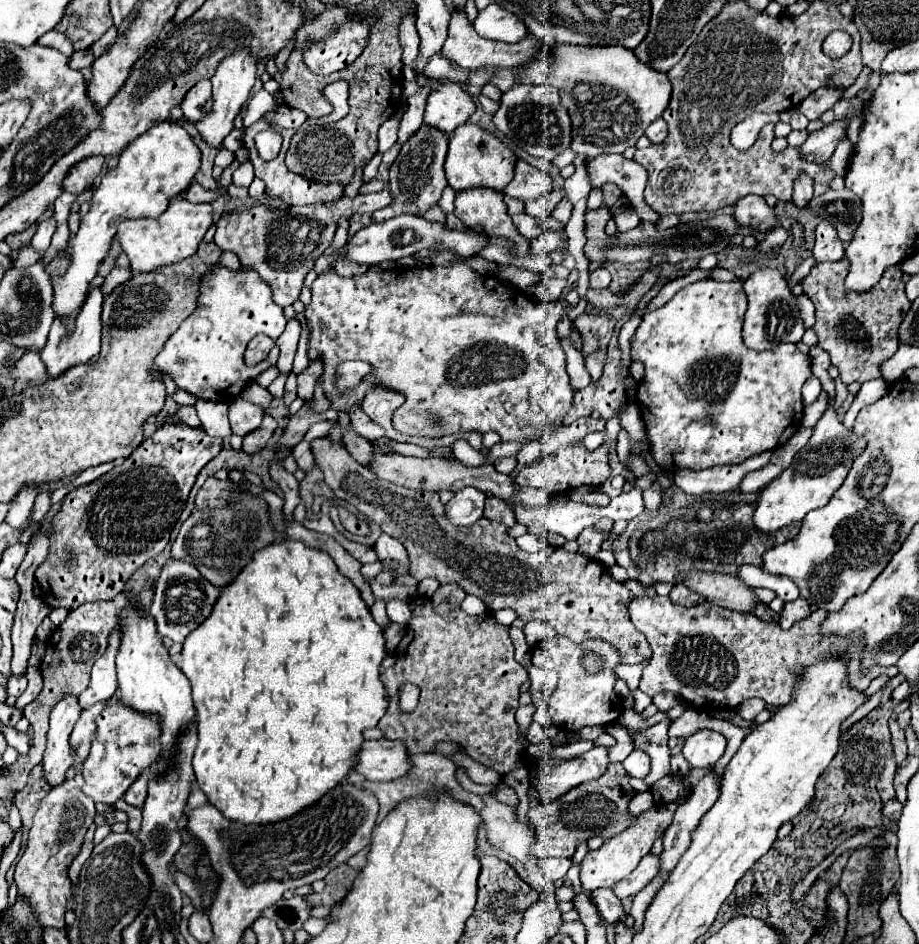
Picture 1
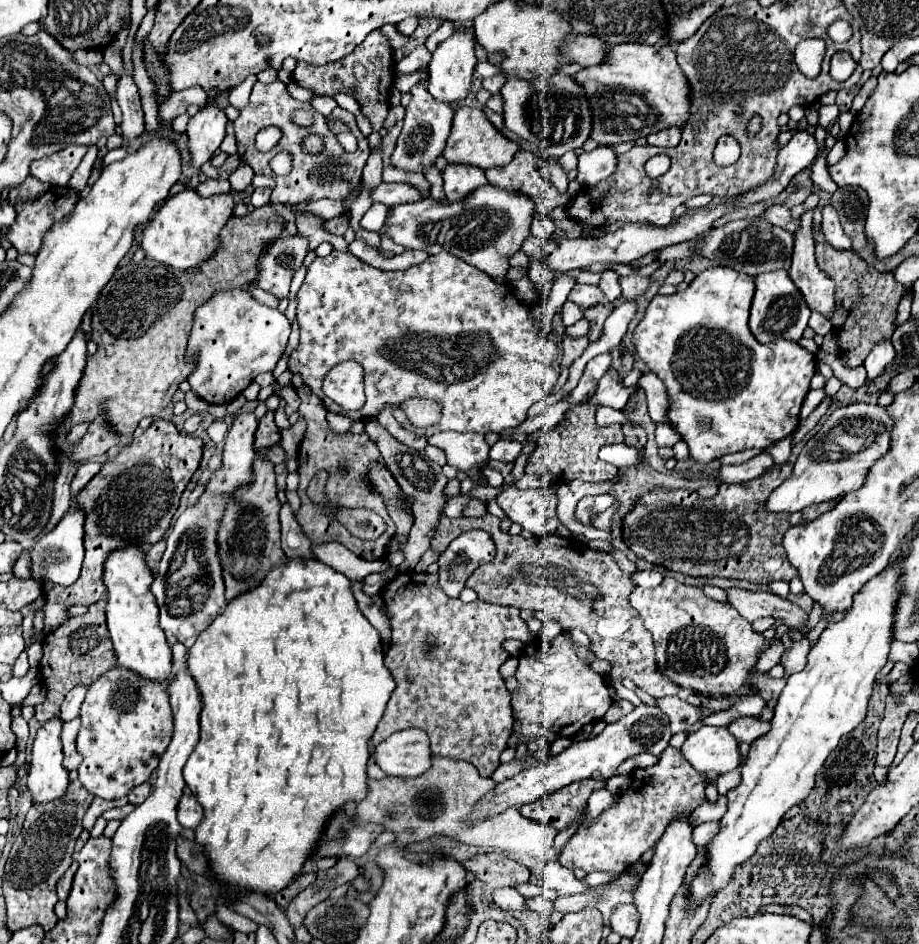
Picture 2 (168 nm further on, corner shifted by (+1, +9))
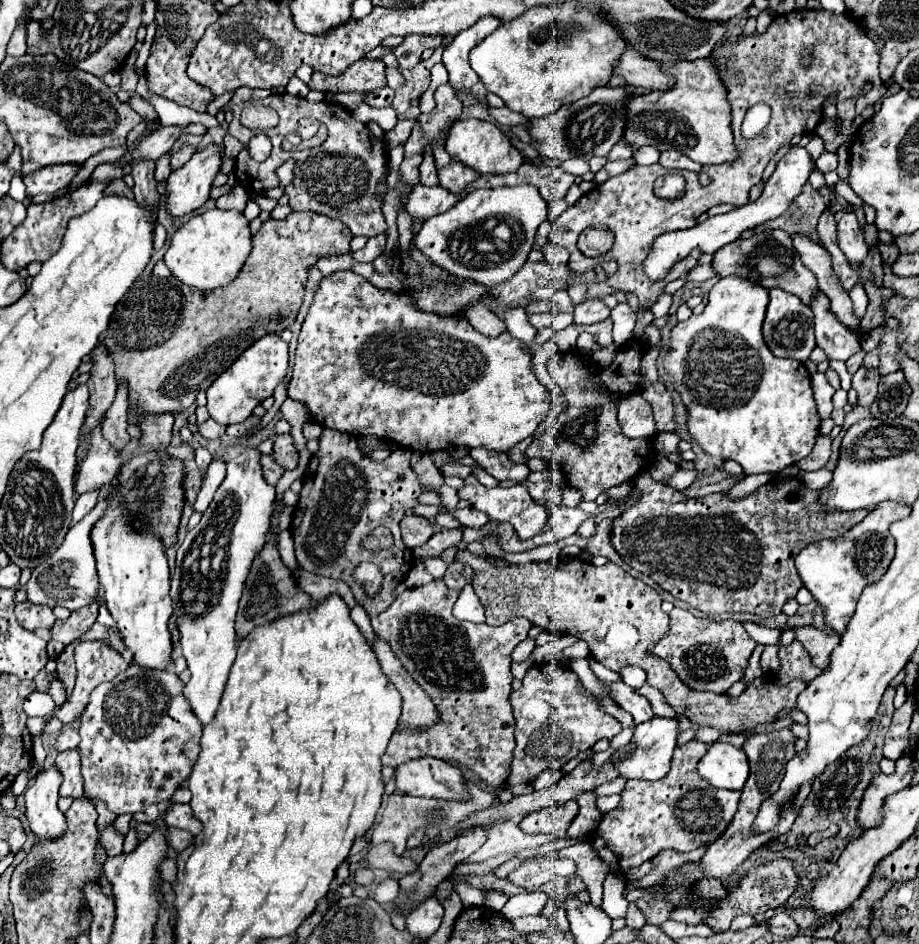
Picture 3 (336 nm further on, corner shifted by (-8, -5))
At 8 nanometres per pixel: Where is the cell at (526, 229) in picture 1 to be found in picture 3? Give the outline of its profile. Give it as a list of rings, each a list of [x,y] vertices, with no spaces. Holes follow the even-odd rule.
[[[547,242],[543,246],[543,254],[545,254],[545,260],[551,264],[567,264],[569,262],[569,252],[561,246],[551,244],[551,242]]]

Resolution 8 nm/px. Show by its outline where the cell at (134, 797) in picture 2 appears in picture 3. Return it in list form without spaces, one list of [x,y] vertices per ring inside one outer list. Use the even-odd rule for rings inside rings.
[[[153,804],[153,806],[145,808],[143,812],[135,812],[135,814],[133,814],[133,820],[135,820],[135,822],[157,822],[159,814],[161,814],[161,812],[159,812],[159,806]]]

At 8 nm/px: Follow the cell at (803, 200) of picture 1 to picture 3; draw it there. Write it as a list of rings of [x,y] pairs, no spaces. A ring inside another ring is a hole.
[[[819,292],[819,300],[815,302],[813,314],[817,346],[827,354],[829,360],[845,362],[849,356],[861,350],[859,334],[843,328],[843,324],[839,324],[835,316],[831,316],[831,310],[827,308],[827,296],[823,296],[823,292]]]

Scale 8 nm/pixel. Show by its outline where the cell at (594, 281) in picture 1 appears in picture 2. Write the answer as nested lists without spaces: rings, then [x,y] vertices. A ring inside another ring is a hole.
[[[602,270],[598,286],[600,286],[600,290],[606,294],[606,298],[610,302],[614,302],[620,296],[620,292],[622,292],[622,288],[620,288],[620,276],[614,270]]]

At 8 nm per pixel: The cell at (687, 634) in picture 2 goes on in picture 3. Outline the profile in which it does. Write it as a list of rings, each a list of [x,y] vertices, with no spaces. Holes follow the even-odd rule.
[[[673,608],[669,614],[671,632],[655,644],[653,654],[667,660],[677,676],[691,690],[707,690],[715,694],[725,694],[745,672],[747,660],[755,650],[755,640],[745,632],[739,622],[711,622],[707,618],[697,618],[687,610]]]

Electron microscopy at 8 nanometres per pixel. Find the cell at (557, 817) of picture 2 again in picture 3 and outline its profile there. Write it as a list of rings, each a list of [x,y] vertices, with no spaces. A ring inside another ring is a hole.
[[[575,800],[563,804],[563,806],[553,806],[541,812],[533,812],[531,816],[525,816],[519,824],[519,828],[527,834],[555,834],[559,830],[567,830],[567,826],[573,822],[577,816],[579,806]]]

